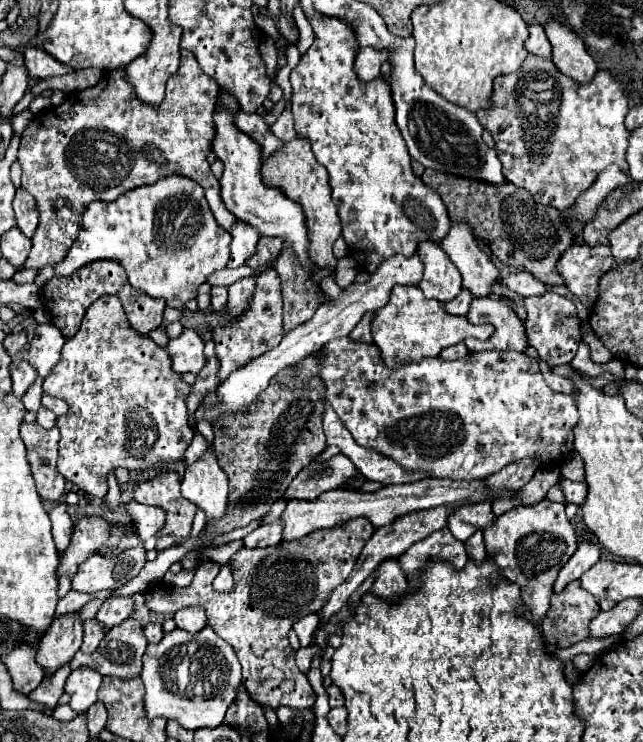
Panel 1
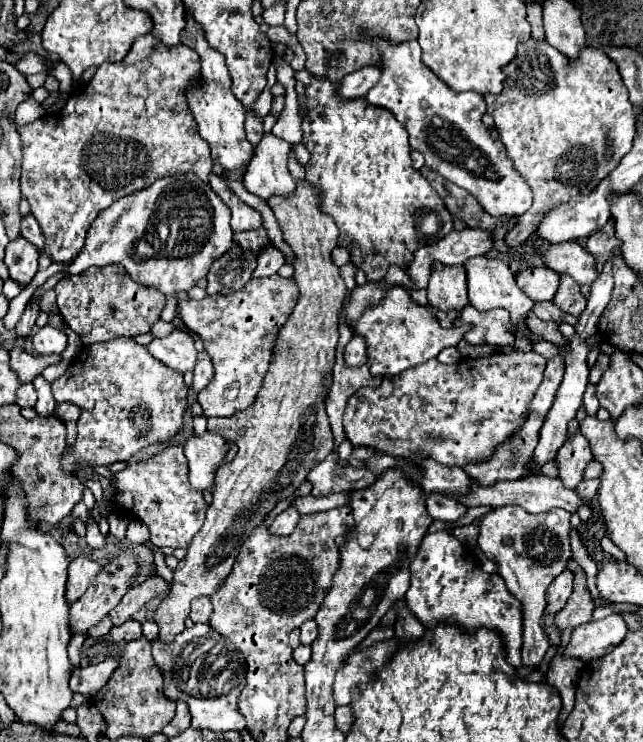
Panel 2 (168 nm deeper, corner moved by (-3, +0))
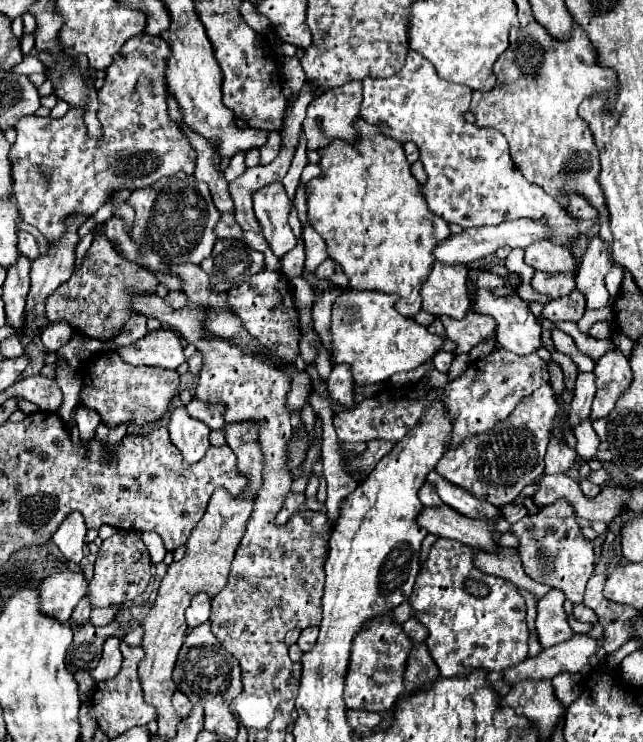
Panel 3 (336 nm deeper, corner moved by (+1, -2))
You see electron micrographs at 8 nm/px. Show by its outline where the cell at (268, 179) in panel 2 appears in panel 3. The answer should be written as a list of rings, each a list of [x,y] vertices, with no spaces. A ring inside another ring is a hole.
[[[270,184],[254,194],[254,216],[276,258],[282,258],[298,244],[288,226],[290,208],[292,204],[282,184]]]

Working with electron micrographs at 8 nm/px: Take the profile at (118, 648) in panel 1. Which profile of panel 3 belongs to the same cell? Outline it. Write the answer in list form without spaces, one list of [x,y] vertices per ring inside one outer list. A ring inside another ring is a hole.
[[[86,622],[80,630],[74,632],[74,640],[66,654],[66,668],[78,680],[80,698],[86,704],[90,702],[88,698],[92,698],[92,670],[102,656],[102,644],[114,634],[122,634],[122,628],[116,622],[112,622],[110,626],[90,626],[90,622]]]

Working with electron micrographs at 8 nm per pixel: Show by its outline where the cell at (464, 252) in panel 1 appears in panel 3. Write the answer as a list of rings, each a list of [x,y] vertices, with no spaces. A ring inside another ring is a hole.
[[[470,270],[470,278],[476,282],[476,296],[474,296],[474,302],[472,302],[472,310],[480,312],[480,314],[488,314],[496,320],[498,328],[496,328],[496,338],[498,338],[498,344],[504,348],[504,350],[510,350],[514,354],[532,354],[536,350],[540,350],[544,346],[542,342],[542,326],[540,322],[534,318],[534,314],[530,312],[528,304],[524,300],[520,300],[516,294],[512,296],[502,296],[502,298],[496,298],[492,294],[494,288],[502,286],[504,278],[496,276],[496,274],[490,274],[490,272],[482,272],[482,270]]]

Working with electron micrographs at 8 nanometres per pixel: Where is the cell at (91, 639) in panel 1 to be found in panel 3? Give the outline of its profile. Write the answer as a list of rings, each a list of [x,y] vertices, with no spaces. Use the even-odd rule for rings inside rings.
[[[116,604],[114,606],[106,606],[106,608],[92,608],[90,622],[94,626],[106,626],[106,624],[110,624],[114,620],[116,612],[118,612],[118,606]]]

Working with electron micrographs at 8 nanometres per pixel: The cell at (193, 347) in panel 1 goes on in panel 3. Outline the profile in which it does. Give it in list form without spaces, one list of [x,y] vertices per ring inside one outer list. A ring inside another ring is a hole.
[[[168,328],[148,332],[140,342],[120,346],[116,352],[126,364],[132,366],[160,366],[174,370],[186,360],[180,336]]]

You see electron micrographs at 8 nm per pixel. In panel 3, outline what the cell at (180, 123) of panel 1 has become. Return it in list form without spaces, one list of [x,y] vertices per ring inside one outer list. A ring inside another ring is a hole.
[[[138,34],[114,54],[114,62],[106,68],[106,82],[98,90],[100,110],[98,118],[102,122],[104,134],[100,140],[86,138],[86,126],[82,120],[82,110],[68,110],[60,120],[26,116],[16,124],[18,138],[12,146],[12,176],[14,176],[14,198],[18,212],[24,222],[36,226],[50,242],[62,238],[64,220],[74,212],[84,212],[92,216],[110,192],[124,188],[142,188],[158,182],[162,176],[172,176],[178,172],[192,174],[196,168],[196,152],[188,144],[182,130],[170,120],[166,106],[166,60],[170,56],[168,44],[160,36]]]

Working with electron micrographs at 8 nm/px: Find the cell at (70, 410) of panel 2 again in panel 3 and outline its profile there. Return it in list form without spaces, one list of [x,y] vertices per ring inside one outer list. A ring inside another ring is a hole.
[[[78,406],[76,412],[74,412],[74,424],[80,432],[80,438],[82,440],[88,440],[94,436],[96,432],[96,426],[100,424],[100,418],[98,418],[98,412],[96,410],[90,410],[86,406]]]

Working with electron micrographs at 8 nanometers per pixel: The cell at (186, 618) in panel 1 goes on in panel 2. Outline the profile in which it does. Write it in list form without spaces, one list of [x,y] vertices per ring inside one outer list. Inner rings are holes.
[[[200,596],[200,598],[192,600],[192,612],[190,612],[192,622],[208,624],[210,614],[212,614],[212,604],[210,604],[210,600],[206,596]]]

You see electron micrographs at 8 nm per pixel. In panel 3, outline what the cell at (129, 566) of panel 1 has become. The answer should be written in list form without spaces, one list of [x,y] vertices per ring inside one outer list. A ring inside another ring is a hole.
[[[68,570],[52,574],[40,586],[42,614],[50,614],[50,618],[66,624],[84,592],[86,592],[86,580],[82,572]]]

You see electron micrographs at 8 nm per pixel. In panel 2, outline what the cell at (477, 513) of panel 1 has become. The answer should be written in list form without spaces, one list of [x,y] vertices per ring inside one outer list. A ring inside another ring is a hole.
[[[432,494],[426,500],[426,508],[428,508],[428,514],[432,516],[432,520],[442,520],[442,522],[458,522],[468,510],[458,500],[444,498],[444,496],[438,496],[438,494]]]

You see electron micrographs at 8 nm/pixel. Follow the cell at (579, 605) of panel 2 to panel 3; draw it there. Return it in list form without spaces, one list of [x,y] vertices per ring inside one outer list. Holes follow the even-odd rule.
[[[554,502],[540,508],[536,514],[522,518],[512,526],[512,532],[516,532],[520,538],[524,572],[540,584],[562,590],[572,604],[582,602],[586,582],[594,572],[594,546],[584,538],[574,510],[570,510],[566,502]]]

